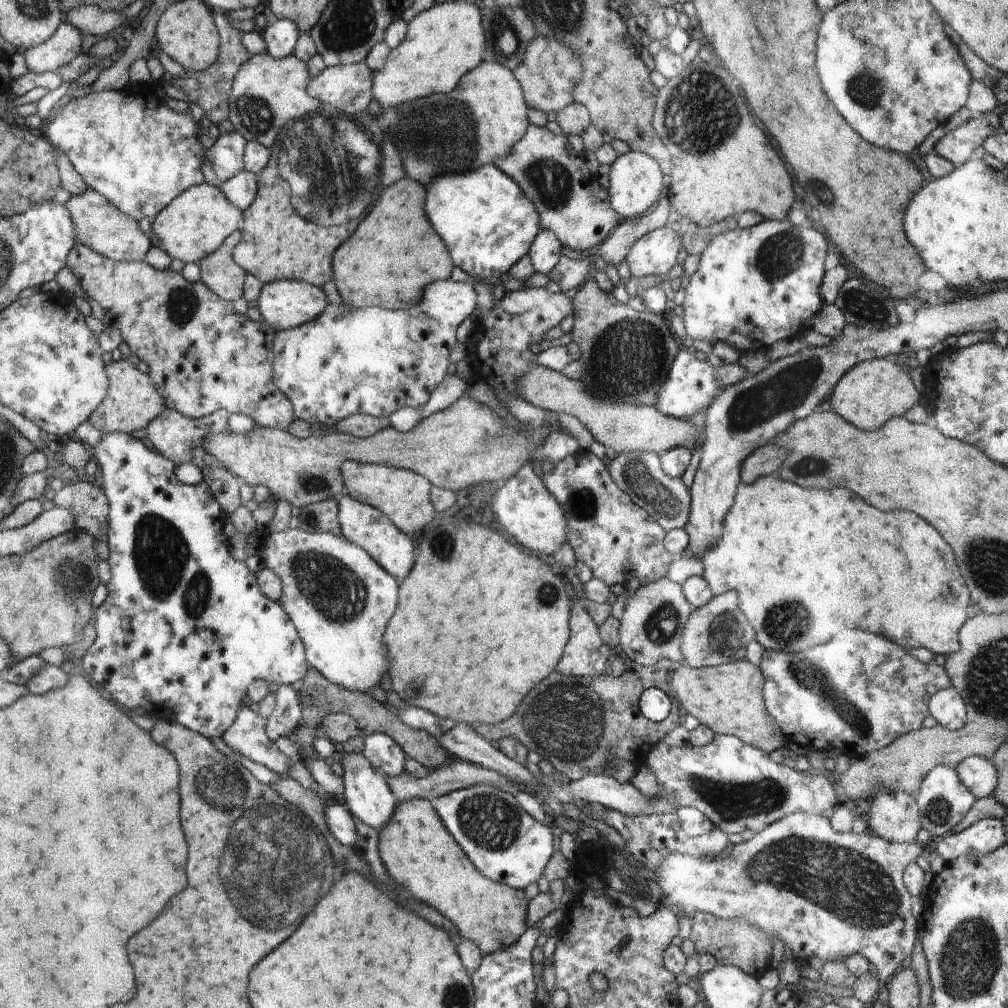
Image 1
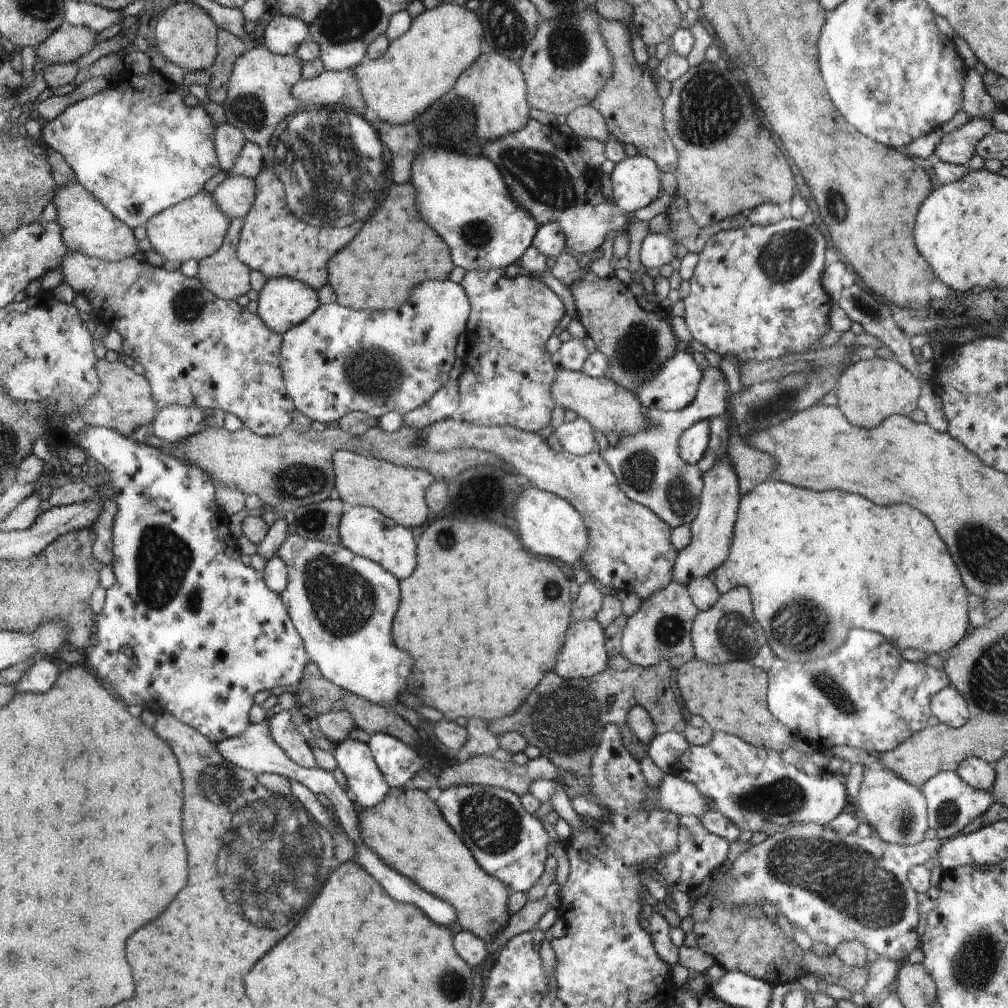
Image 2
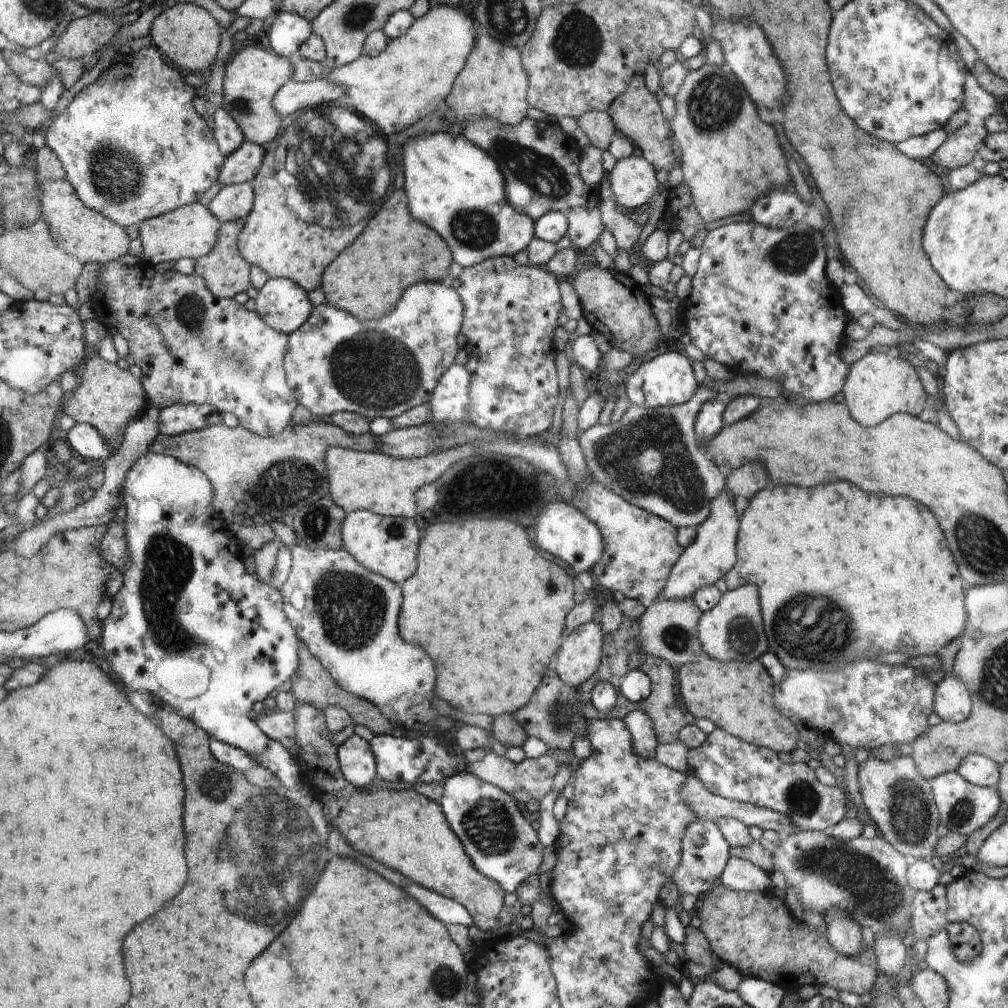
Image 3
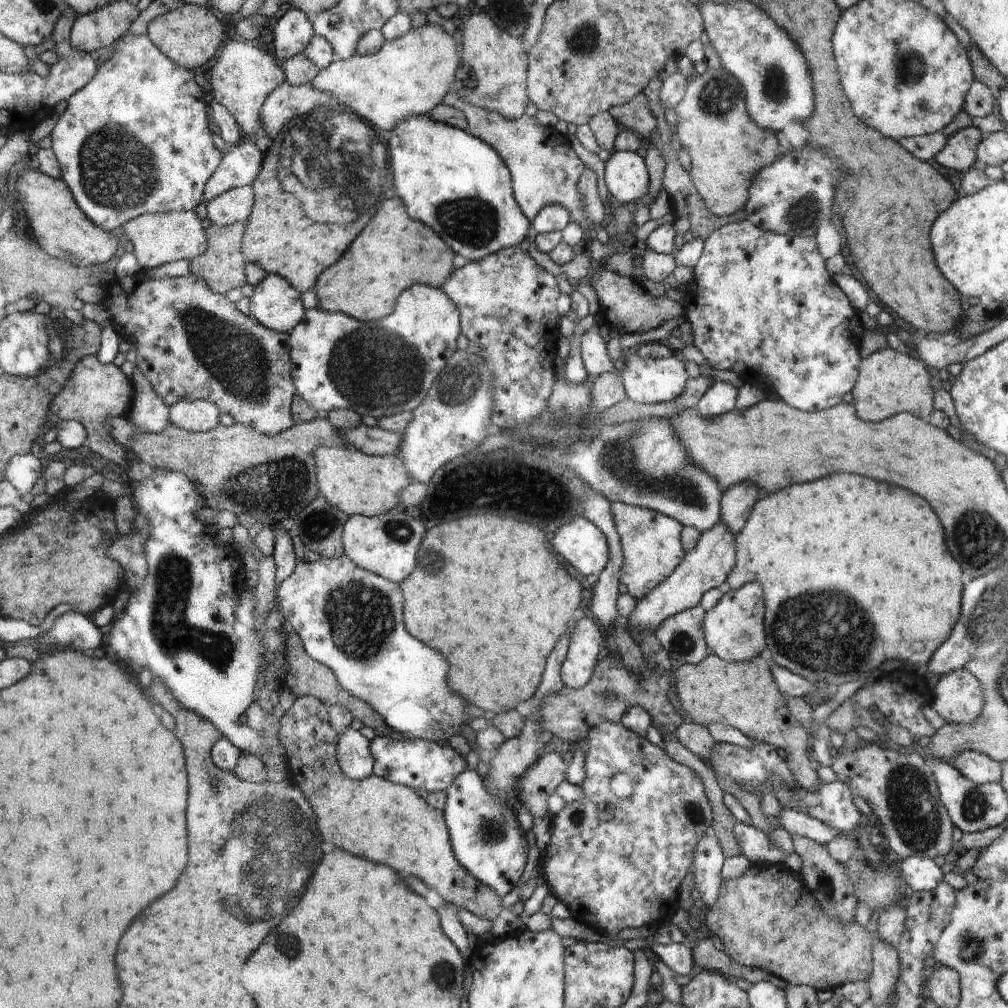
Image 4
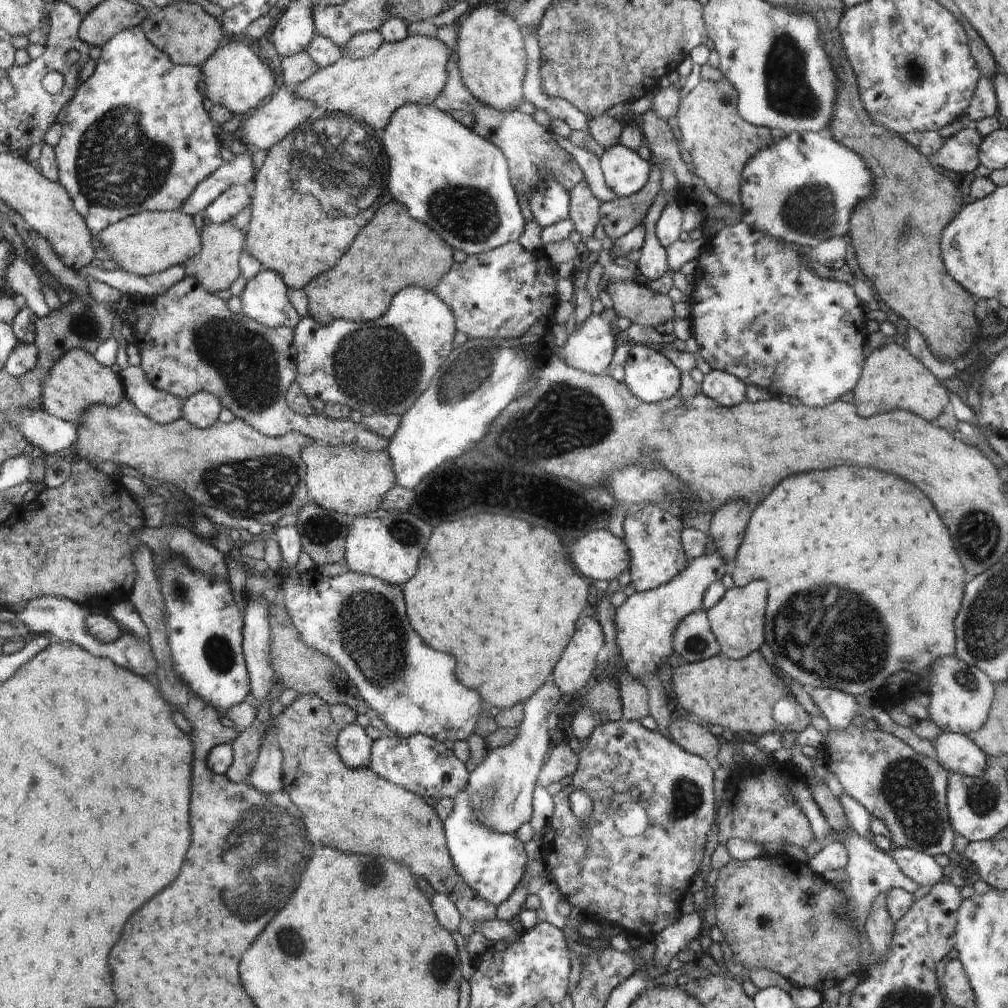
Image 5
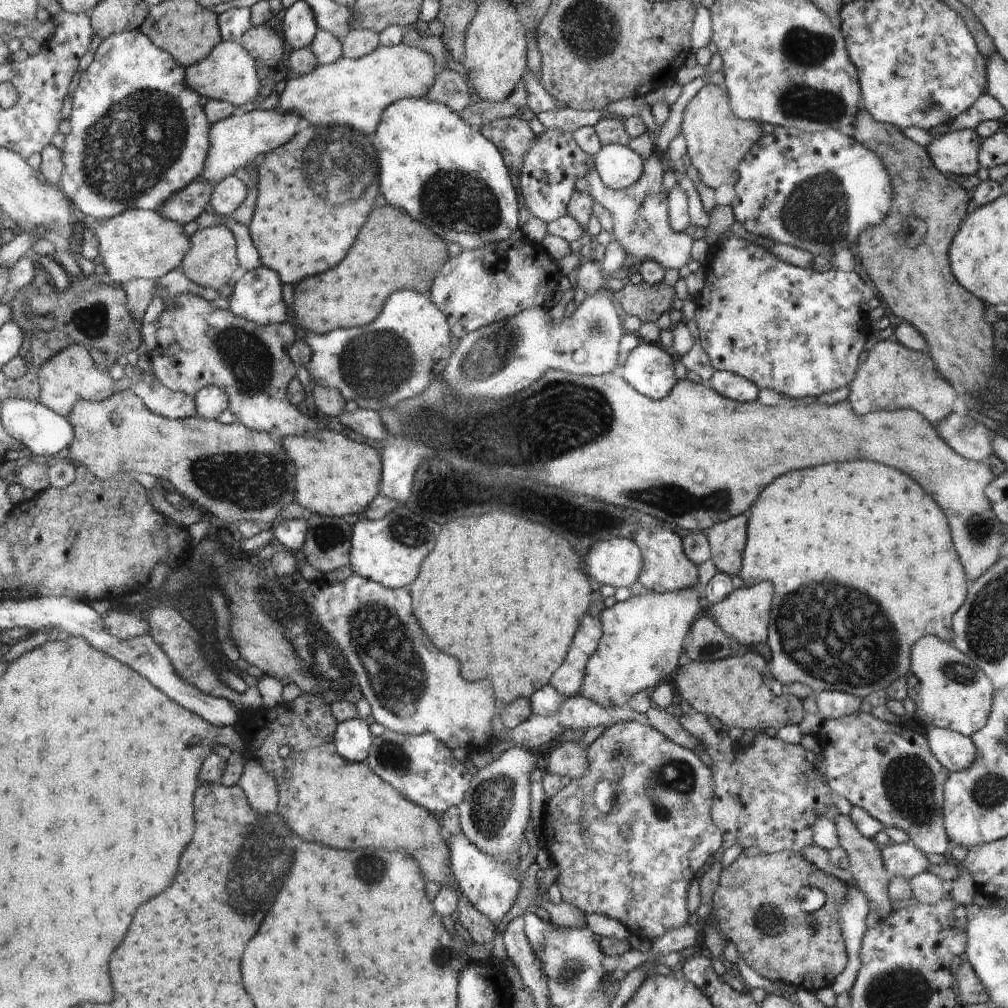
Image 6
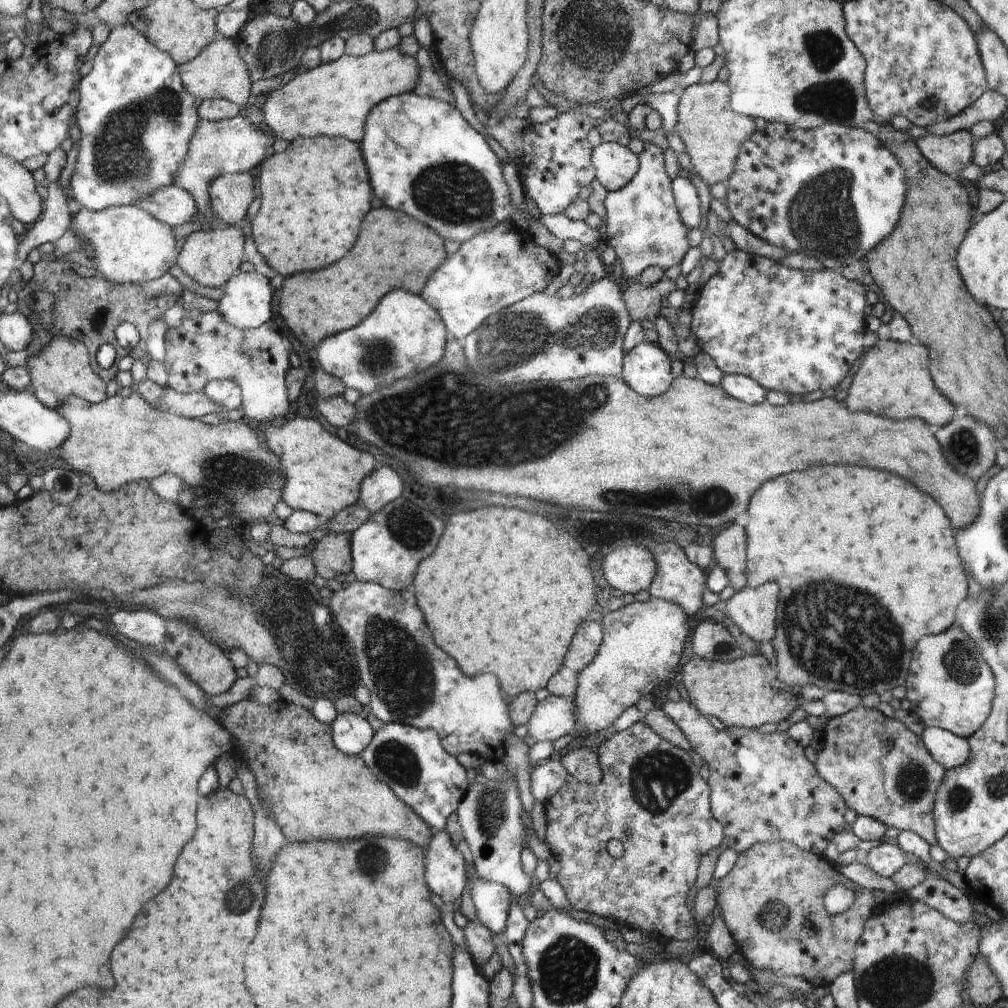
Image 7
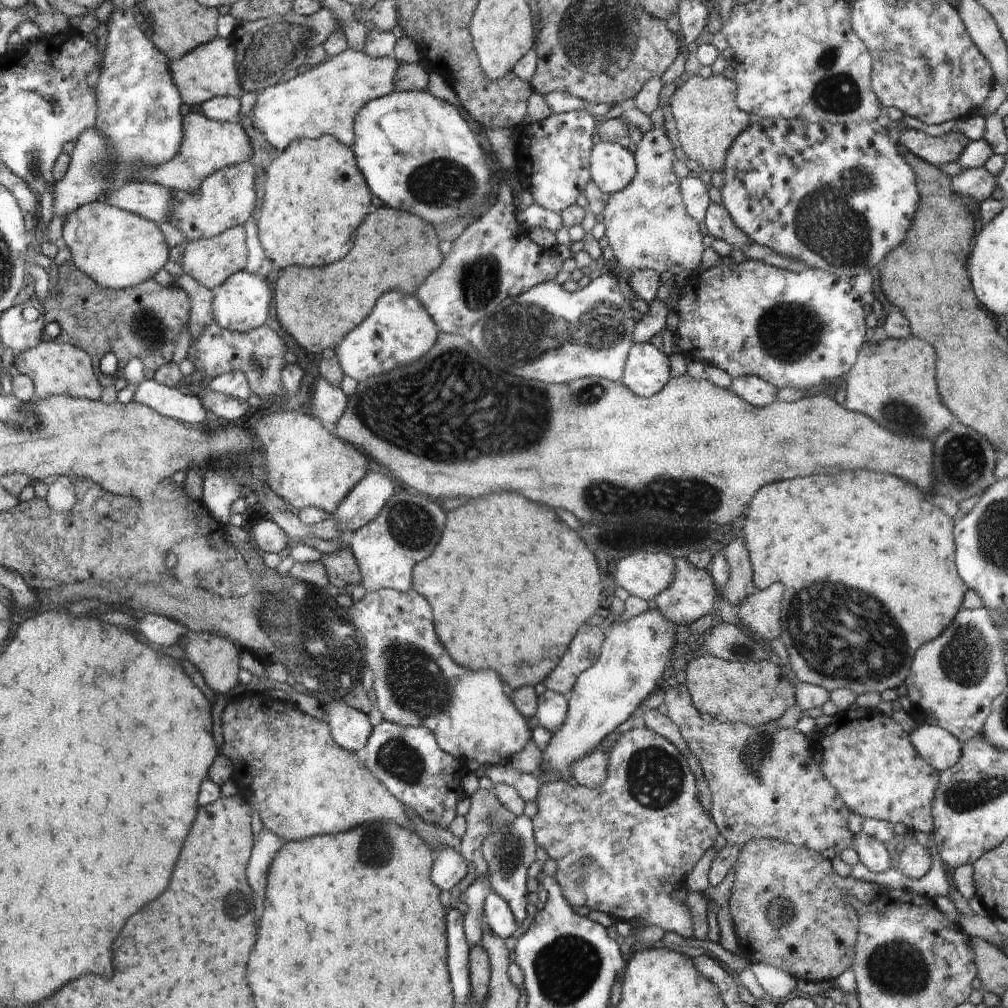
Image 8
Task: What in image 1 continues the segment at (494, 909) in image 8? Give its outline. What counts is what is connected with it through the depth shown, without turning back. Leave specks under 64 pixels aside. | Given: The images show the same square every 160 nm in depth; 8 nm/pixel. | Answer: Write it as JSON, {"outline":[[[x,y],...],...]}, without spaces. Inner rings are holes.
{"outline":[[[476,784],[440,796],[432,805],[446,822],[450,836],[462,844],[466,857],[484,877],[524,890],[543,878],[544,868],[554,854],[552,830],[526,814],[512,794],[493,785]]]}

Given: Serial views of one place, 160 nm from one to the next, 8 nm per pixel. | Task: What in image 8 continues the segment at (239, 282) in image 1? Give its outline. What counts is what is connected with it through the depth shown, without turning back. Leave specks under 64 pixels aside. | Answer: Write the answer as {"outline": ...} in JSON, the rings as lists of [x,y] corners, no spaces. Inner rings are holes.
{"outline":[[[236,225],[229,231],[222,232],[220,236],[197,241],[188,240],[181,264],[184,274],[190,275],[196,282],[212,289],[224,283],[234,275],[234,272],[243,270],[246,264],[246,243],[248,242],[244,240],[244,229],[243,225]]]}

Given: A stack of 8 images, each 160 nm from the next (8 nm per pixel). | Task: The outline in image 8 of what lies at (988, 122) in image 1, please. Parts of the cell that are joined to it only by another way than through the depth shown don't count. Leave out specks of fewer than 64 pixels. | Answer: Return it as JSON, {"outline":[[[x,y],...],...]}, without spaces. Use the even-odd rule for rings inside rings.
{"outline":[[[906,128],[901,134],[895,135],[895,138],[906,150],[937,167],[956,161],[969,143],[968,138],[958,130],[931,137],[922,131]]]}

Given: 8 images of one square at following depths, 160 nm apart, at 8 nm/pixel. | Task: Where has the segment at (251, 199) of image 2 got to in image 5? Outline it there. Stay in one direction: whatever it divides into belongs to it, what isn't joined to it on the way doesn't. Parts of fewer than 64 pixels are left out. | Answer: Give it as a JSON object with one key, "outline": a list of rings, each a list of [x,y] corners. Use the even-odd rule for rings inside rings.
{"outline":[[[242,183],[233,184],[205,208],[205,216],[207,216],[212,223],[226,223],[233,216],[236,216],[248,202],[250,202],[248,190],[242,186]]]}

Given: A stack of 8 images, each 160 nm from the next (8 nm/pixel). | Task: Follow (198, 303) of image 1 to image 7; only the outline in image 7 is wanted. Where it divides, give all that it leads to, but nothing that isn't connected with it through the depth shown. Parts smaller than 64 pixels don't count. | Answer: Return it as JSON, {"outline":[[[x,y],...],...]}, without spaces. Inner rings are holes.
{"outline":[[[200,310],[181,311],[182,324],[178,328],[170,328],[166,334],[168,340],[165,346],[166,362],[163,363],[168,372],[168,385],[171,390],[178,393],[201,392],[214,381],[231,381],[242,394],[240,409],[244,412],[247,421],[256,428],[282,421],[289,409],[289,396],[287,376],[290,372],[288,356],[292,352],[290,340],[278,330],[276,322],[262,324],[254,329],[237,328],[230,324],[224,316],[217,311],[203,312]]]}

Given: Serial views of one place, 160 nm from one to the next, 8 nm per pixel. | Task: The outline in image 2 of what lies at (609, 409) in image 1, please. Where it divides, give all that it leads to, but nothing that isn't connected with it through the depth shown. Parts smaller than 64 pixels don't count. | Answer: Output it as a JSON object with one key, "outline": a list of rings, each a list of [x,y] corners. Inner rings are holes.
{"outline":[[[562,369],[558,371],[556,383],[553,384],[553,395],[557,400],[558,406],[574,410],[578,417],[586,418],[594,430],[599,430],[604,434],[607,434],[609,430],[615,430],[620,437],[624,435],[633,435],[647,425],[647,419],[645,418],[646,409],[640,404],[638,397],[633,392],[626,390],[608,377],[596,378],[586,376],[580,371]]]}

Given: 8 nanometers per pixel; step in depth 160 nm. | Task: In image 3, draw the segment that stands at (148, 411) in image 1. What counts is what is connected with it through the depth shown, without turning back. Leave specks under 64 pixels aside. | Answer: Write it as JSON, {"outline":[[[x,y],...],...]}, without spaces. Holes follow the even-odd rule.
{"outline":[[[99,355],[93,356],[83,366],[78,388],[69,394],[63,413],[75,423],[87,423],[104,433],[117,450],[125,441],[129,424],[138,419],[138,412],[144,408],[144,390],[140,379],[136,380],[130,370],[122,370],[117,364],[106,362]]]}

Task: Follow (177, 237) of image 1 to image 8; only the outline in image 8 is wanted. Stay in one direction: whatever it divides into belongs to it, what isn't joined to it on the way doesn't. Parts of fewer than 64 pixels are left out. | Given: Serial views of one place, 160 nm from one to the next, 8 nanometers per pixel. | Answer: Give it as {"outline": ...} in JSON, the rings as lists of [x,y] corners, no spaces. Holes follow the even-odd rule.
{"outline":[[[102,199],[77,208],[66,216],[63,236],[66,246],[70,249],[72,262],[88,276],[92,277],[102,286],[113,289],[127,289],[152,279],[168,260],[168,246],[164,242],[162,232],[154,221],[148,222],[144,217],[109,205]]]}

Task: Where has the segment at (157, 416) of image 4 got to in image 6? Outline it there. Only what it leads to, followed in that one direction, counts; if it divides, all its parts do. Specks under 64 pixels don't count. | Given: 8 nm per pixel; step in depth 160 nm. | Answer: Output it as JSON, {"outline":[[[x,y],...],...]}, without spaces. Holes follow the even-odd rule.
{"outline":[[[143,374],[131,388],[145,405],[160,416],[171,419],[196,417],[197,408],[195,396],[182,391],[171,391],[166,388],[156,377]]]}

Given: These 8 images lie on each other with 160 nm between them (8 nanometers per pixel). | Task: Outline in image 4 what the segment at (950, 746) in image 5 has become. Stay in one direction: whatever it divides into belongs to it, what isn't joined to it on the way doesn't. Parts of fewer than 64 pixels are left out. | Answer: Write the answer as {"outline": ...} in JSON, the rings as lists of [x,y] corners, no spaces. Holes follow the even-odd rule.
{"outline":[[[963,750],[953,758],[952,765],[974,784],[1001,782],[1001,764],[987,754]]]}

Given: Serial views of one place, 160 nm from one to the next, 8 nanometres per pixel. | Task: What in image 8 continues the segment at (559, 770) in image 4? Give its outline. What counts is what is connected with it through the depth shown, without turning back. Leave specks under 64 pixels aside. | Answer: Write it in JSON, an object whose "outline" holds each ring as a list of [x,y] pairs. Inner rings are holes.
{"outline":[[[594,750],[573,762],[571,776],[576,779],[578,785],[598,788],[606,780],[608,761],[608,752]]]}

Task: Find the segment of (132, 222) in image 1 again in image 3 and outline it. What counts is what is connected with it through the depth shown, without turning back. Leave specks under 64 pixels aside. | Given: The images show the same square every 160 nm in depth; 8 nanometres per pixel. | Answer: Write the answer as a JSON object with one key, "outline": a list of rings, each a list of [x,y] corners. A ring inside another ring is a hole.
{"outline":[[[67,179],[41,181],[41,188],[42,219],[48,223],[50,236],[59,249],[76,256],[82,265],[106,265],[127,254],[130,238],[126,236],[124,227],[85,205]]]}

